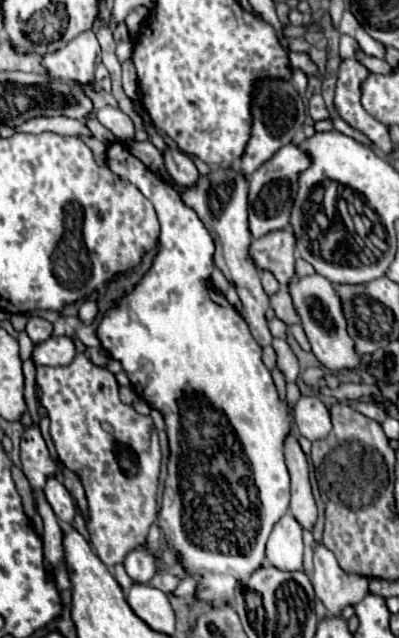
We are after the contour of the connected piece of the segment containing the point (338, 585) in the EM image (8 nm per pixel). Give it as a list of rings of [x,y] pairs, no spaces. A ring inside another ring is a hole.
[[[314,542],[314,576],[312,586],[316,596],[324,602],[330,614],[338,616],[346,604],[356,604],[368,594],[368,580],[358,574],[348,574],[340,568],[336,556],[324,546]]]

